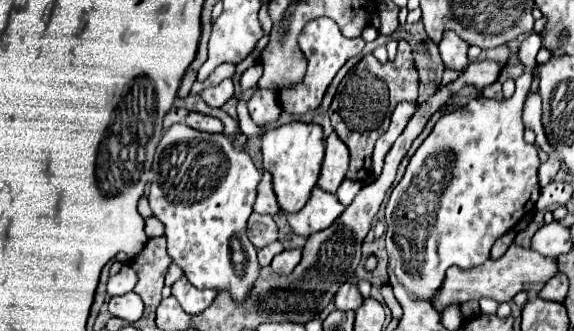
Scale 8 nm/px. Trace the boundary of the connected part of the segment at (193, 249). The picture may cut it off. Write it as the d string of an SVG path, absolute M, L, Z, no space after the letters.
M178 123L164 133L154 155L152 173L148 201L154 217L158 217L166 227L170 259L184 271L194 287L214 287L218 291L228 289L236 301L244 301L260 273L256 249L246 237L246 223L256 199L256 185L260 183L260 171L254 167L248 153L244 149L236 149L222 133L200 133L188 125Z

